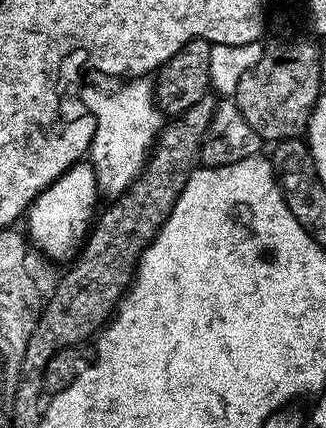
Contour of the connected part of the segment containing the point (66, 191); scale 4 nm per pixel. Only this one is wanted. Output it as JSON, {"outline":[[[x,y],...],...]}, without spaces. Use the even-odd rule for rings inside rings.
{"outline":[[[73,162],[67,171],[59,172],[53,178],[47,189],[28,208],[26,212],[27,238],[36,239],[37,245],[50,258],[66,258],[65,260],[67,260],[69,258],[68,247],[79,248],[89,234],[90,224],[93,222],[94,212],[97,210],[96,195],[98,196],[96,170],[87,162]],[[92,210],[94,210],[93,215]]]}

